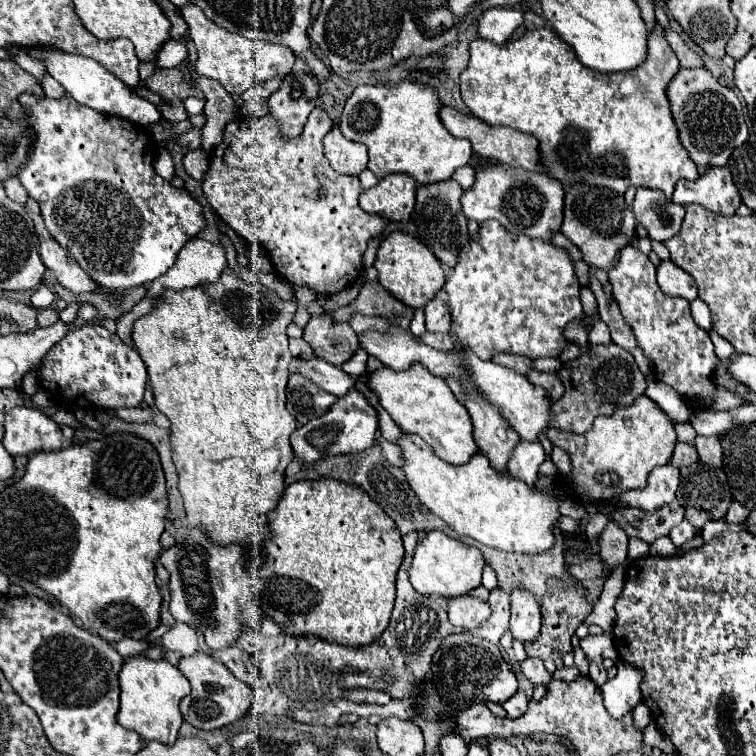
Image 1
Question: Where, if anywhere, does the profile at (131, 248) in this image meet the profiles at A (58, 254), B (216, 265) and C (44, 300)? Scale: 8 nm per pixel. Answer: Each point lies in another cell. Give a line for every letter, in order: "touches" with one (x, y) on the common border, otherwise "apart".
A: touches (77, 263)
B: touches (174, 262)
C: apart

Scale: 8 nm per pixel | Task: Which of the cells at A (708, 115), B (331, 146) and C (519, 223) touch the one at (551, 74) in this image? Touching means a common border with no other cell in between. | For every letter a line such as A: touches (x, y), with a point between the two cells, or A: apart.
A: touches (674, 123)
B: apart
C: touches (553, 179)

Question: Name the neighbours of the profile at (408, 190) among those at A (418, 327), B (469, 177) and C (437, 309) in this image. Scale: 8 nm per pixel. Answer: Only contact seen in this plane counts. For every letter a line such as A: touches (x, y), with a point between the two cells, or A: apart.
A: apart
B: apart
C: apart

